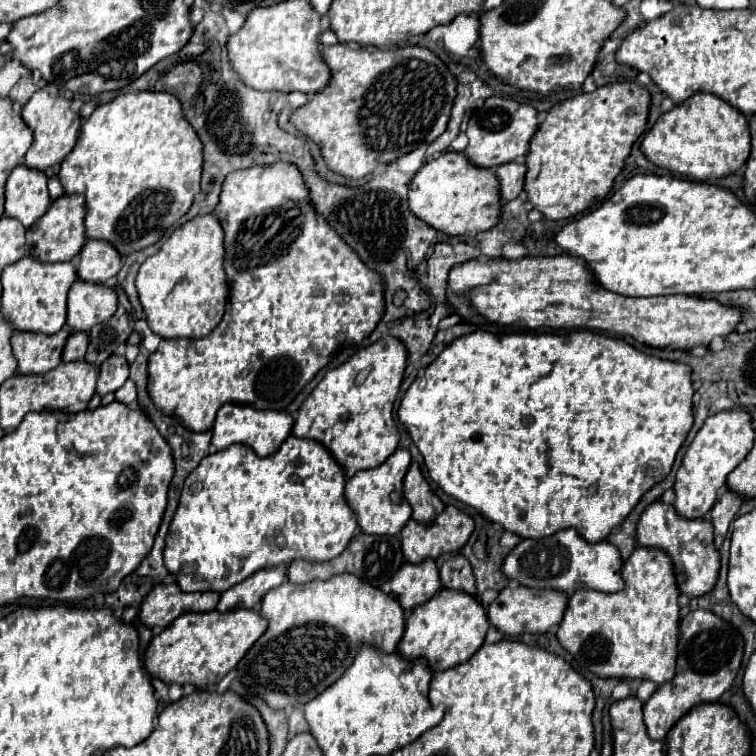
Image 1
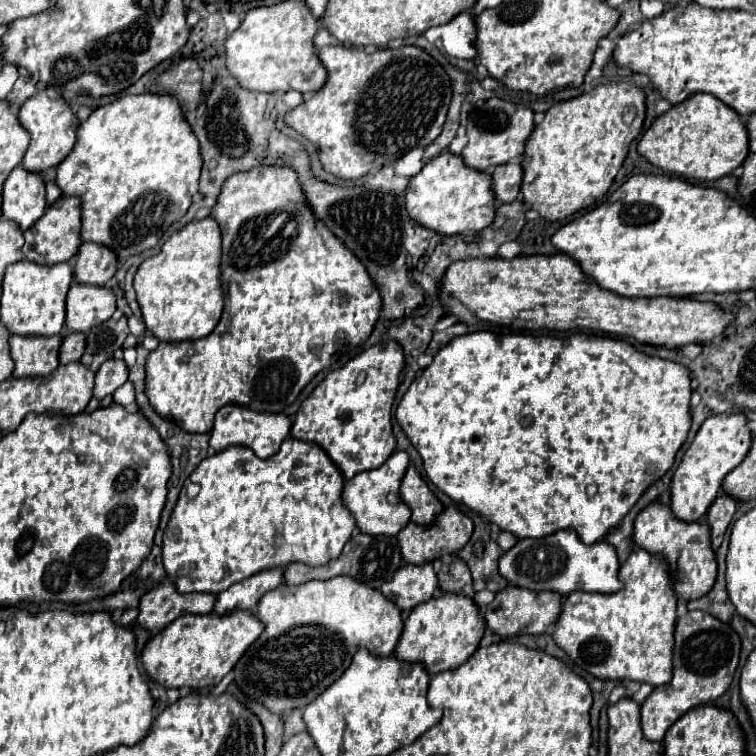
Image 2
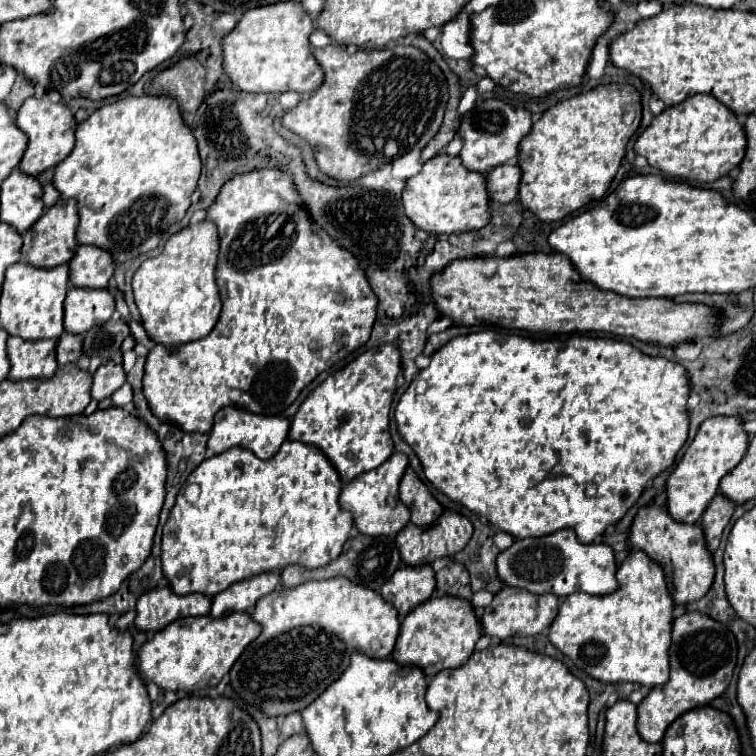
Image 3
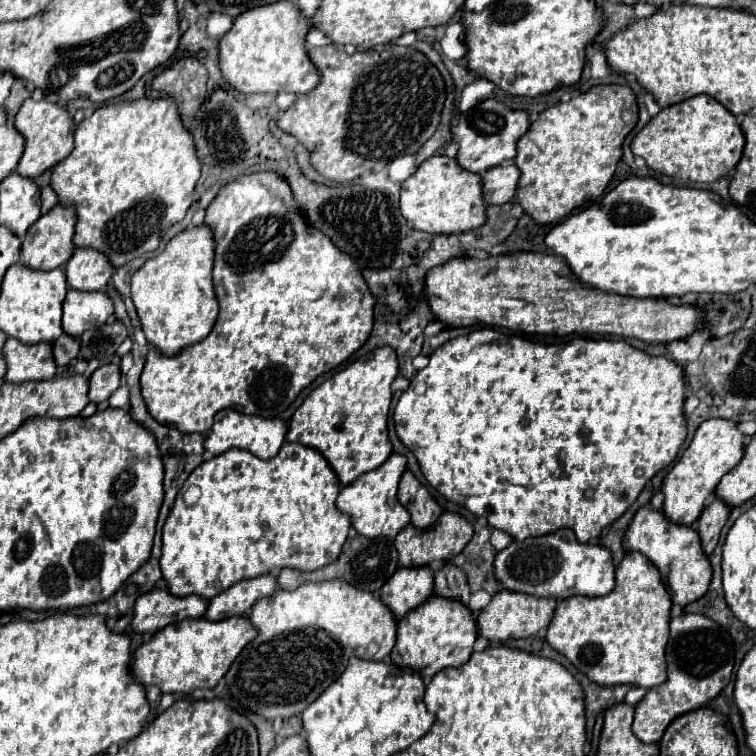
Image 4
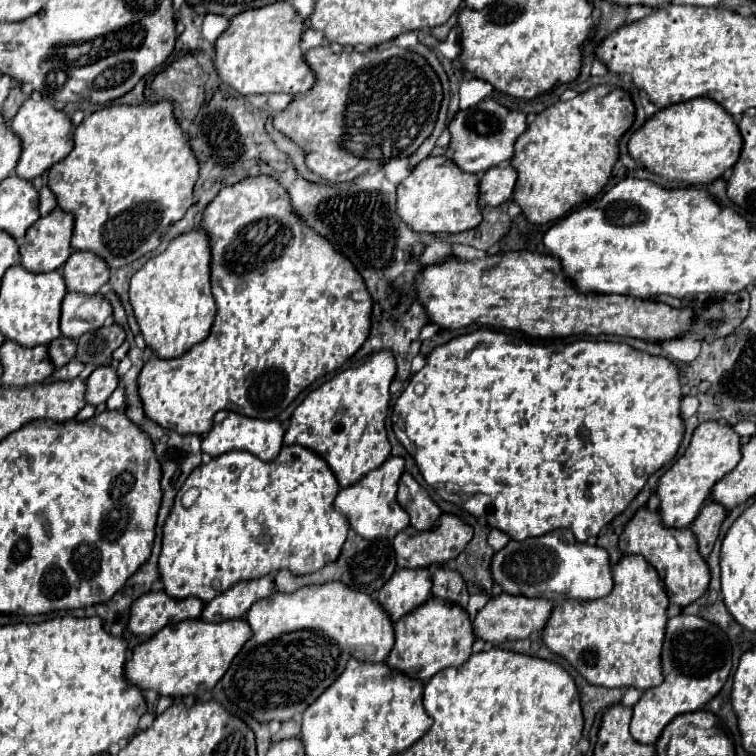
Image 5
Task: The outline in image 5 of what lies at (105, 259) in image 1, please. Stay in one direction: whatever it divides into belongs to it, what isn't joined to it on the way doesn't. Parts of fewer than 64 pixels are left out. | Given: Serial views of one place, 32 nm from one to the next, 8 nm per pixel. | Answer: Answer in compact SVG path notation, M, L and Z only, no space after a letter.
M72 252L68 262L62 268L66 286L70 292L96 294L110 278L110 268L106 260L100 260L92 252Z

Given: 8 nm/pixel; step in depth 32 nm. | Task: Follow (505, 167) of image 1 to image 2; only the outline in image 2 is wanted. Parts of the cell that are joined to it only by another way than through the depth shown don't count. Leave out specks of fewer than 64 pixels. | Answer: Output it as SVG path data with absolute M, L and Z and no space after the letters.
M508 162L504 166L496 166L494 172L494 194L500 202L512 202L516 200L518 192L520 192L520 184L522 184L522 164L518 162Z

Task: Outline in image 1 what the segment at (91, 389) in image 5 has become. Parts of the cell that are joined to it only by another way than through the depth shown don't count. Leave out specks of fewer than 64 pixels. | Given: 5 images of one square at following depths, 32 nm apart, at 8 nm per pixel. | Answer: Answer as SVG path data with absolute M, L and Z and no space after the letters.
M110 356L108 360L102 362L102 372L98 376L98 384L96 384L96 392L100 396L108 394L108 392L116 392L126 380L128 380L128 370L130 364L126 362L124 356Z

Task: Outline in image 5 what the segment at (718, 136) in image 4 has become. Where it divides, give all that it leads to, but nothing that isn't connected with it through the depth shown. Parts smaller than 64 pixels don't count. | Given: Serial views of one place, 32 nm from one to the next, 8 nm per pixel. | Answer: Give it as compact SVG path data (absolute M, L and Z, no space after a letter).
M700 96L656 112L632 134L628 150L634 160L642 160L658 176L688 184L710 184L740 158L742 134L734 118L718 102Z

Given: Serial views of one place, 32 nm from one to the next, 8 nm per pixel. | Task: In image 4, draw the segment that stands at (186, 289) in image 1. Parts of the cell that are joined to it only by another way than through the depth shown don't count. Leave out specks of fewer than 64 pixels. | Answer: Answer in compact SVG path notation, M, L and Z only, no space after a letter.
M208 224L192 226L176 234L158 256L146 260L132 276L132 300L140 316L146 340L164 354L176 354L184 346L206 338L218 318L218 298L212 284L214 232Z

